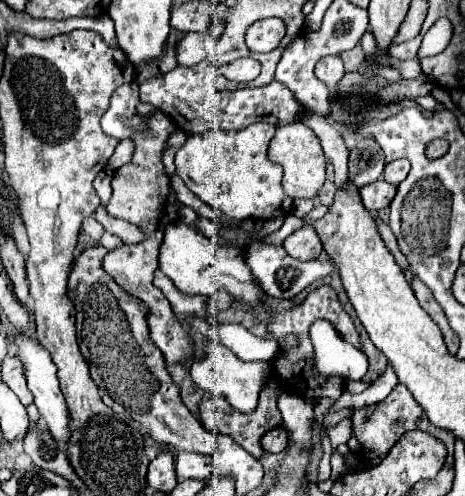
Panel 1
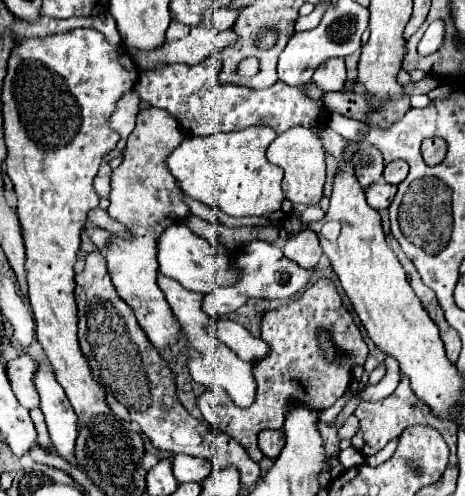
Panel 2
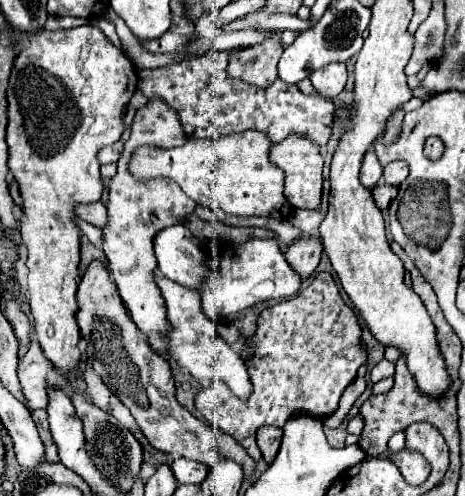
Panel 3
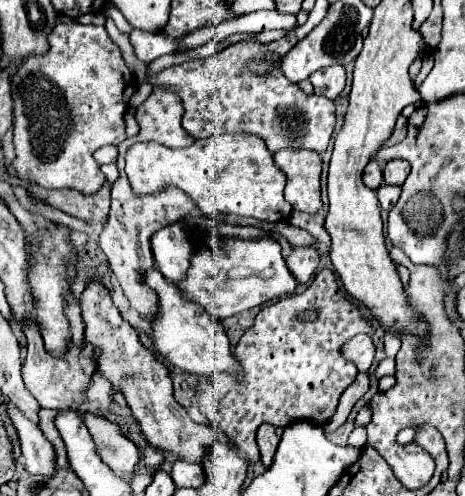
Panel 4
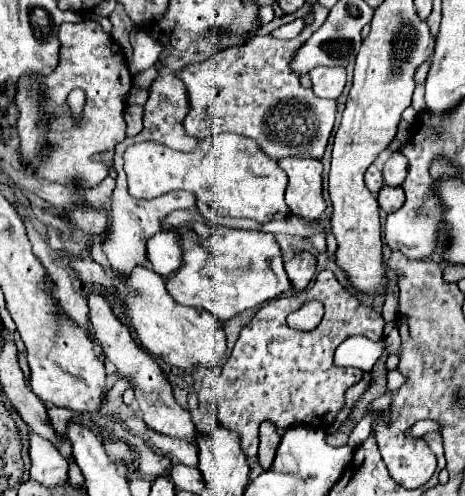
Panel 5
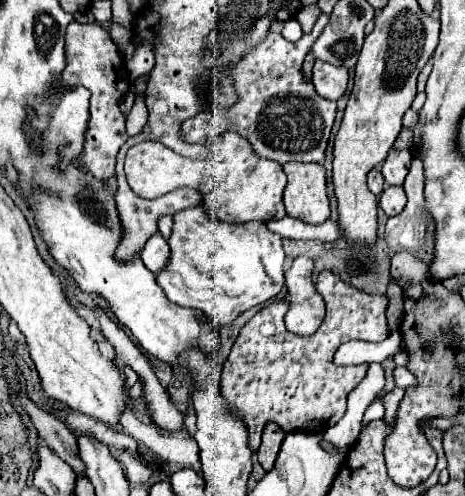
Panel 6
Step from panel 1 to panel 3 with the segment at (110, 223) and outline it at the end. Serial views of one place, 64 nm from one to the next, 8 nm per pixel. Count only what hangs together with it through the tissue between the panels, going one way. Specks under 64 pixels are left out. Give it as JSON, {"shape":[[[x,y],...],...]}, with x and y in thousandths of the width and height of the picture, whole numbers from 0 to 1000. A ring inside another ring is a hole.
{"shape":[[[211,403],[206,411],[168,411],[163,419],[163,435],[172,444],[185,444],[194,448],[198,456],[211,456],[211,460],[224,460],[228,456],[228,415],[219,403]]]}

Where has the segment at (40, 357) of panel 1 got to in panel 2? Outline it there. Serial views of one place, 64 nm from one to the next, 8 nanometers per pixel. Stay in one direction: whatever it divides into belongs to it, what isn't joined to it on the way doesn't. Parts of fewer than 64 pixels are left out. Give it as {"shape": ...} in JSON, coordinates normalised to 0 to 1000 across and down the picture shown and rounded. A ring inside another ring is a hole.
{"shape":[[[82,722],[86,738],[77,750],[77,782],[86,790],[86,827],[99,839],[103,871],[112,883],[112,895],[129,923],[138,923],[146,935],[168,940],[163,931],[163,883],[168,883],[168,843],[133,786],[133,778],[120,770],[120,758],[112,750],[112,738],[99,722]]]}

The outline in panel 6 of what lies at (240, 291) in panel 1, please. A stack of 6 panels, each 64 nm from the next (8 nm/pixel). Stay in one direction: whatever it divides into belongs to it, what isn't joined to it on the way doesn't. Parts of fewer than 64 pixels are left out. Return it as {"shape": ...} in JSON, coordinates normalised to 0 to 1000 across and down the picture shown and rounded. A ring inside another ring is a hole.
{"shape":[[[344,468],[327,472],[314,488],[314,496],[305,500],[301,508],[301,520],[310,528],[310,536],[323,544],[323,548],[344,548],[357,532],[361,532],[361,520],[366,520],[366,496],[361,488],[348,480]]]}

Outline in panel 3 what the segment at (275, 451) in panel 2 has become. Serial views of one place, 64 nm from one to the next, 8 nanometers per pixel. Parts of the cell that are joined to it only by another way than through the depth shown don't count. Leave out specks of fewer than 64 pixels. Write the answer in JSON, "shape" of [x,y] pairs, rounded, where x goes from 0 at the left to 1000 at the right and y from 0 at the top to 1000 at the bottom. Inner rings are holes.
{"shape":[[[563,859],[551,875],[551,887],[555,887],[555,903],[563,911],[563,923],[572,927],[572,935],[585,935],[589,919],[598,915],[602,891],[606,891],[606,863]]]}

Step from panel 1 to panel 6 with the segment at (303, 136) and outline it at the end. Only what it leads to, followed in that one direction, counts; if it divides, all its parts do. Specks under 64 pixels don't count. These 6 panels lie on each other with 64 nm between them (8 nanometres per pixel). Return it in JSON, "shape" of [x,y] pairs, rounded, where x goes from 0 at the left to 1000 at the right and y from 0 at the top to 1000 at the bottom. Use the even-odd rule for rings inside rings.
{"shape":[[[619,327],[611,331],[619,371],[611,383],[615,431],[658,452],[692,452],[710,435],[701,391],[701,347],[692,331]]]}

